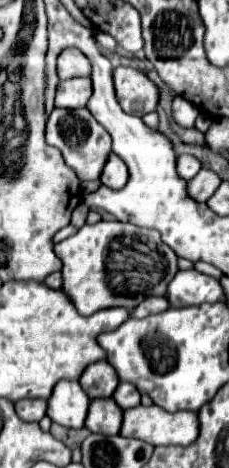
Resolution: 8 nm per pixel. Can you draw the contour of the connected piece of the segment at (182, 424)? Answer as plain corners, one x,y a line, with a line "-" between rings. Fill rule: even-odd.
157,405
125,409
123,437
135,437
151,445
193,445
199,433
197,413
169,413

